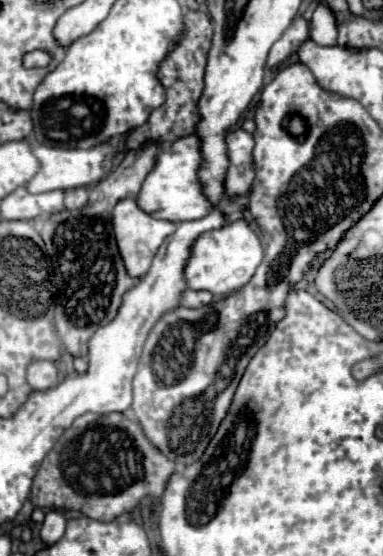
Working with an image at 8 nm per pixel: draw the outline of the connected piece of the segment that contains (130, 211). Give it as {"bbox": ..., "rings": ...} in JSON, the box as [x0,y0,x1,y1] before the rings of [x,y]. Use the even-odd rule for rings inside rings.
{"bbox":[112,198,176,278],"rings":[[[124,198],[116,204],[114,214],[112,214],[112,226],[114,226],[114,238],[116,238],[116,244],[120,248],[120,256],[124,260],[126,272],[132,278],[140,278],[148,272],[158,246],[164,242],[164,238],[168,238],[176,230],[174,222],[156,220],[156,218],[148,216],[146,212],[142,212],[134,198]]]}

